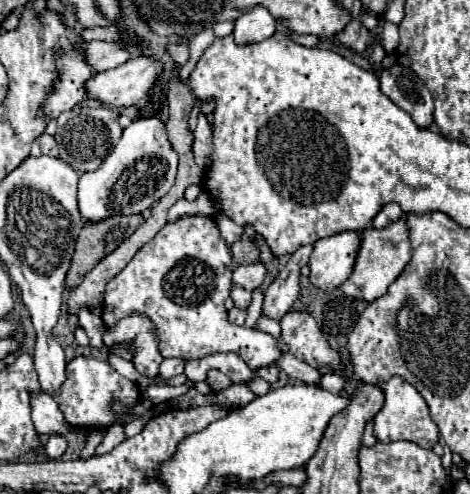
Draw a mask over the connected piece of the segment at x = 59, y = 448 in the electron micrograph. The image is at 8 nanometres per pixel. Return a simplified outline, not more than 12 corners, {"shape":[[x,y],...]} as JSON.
{"shape":[[51,435],[41,447],[45,457],[59,457],[67,449],[65,437]]}

